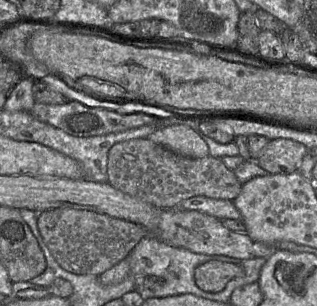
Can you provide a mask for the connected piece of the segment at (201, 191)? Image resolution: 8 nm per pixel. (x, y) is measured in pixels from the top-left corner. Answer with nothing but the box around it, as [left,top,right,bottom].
[108,139,243,209]

